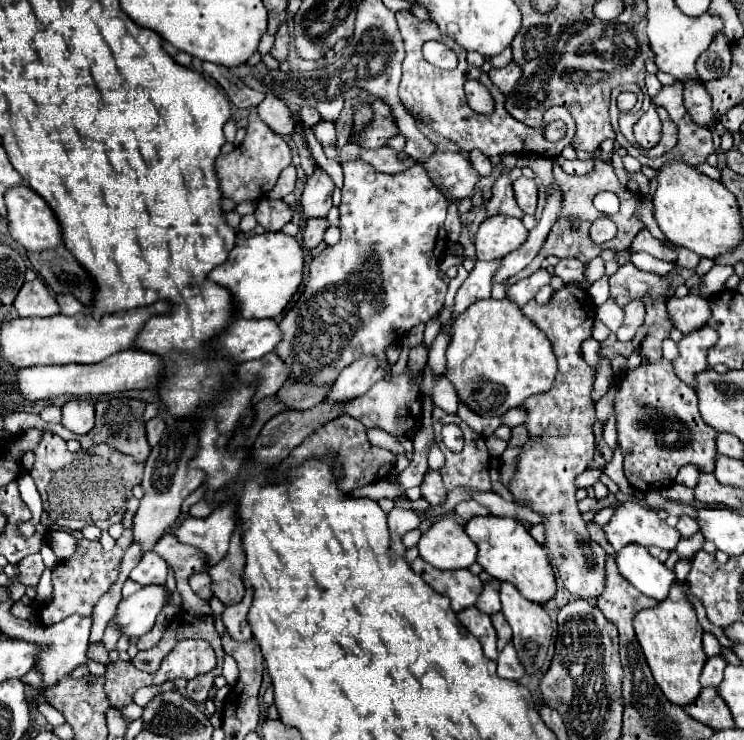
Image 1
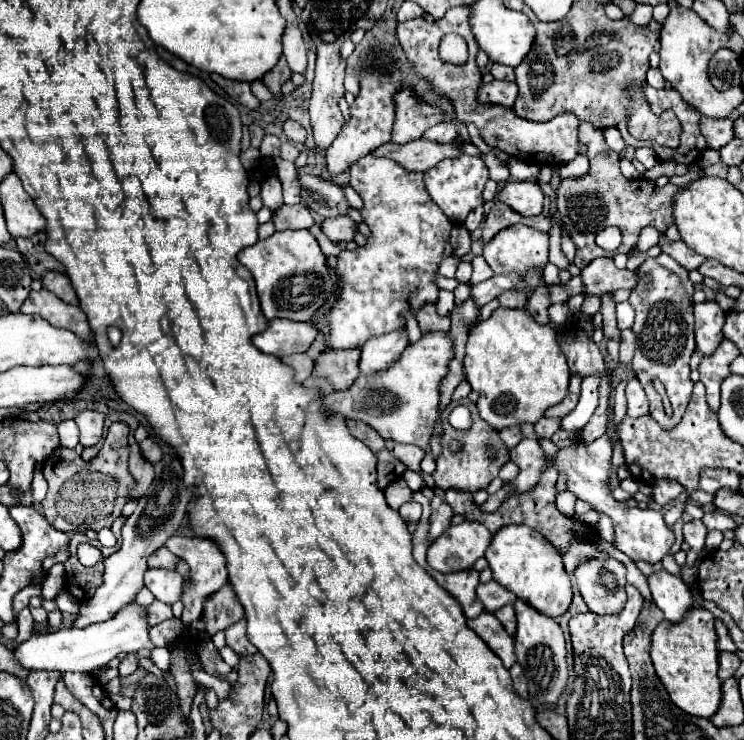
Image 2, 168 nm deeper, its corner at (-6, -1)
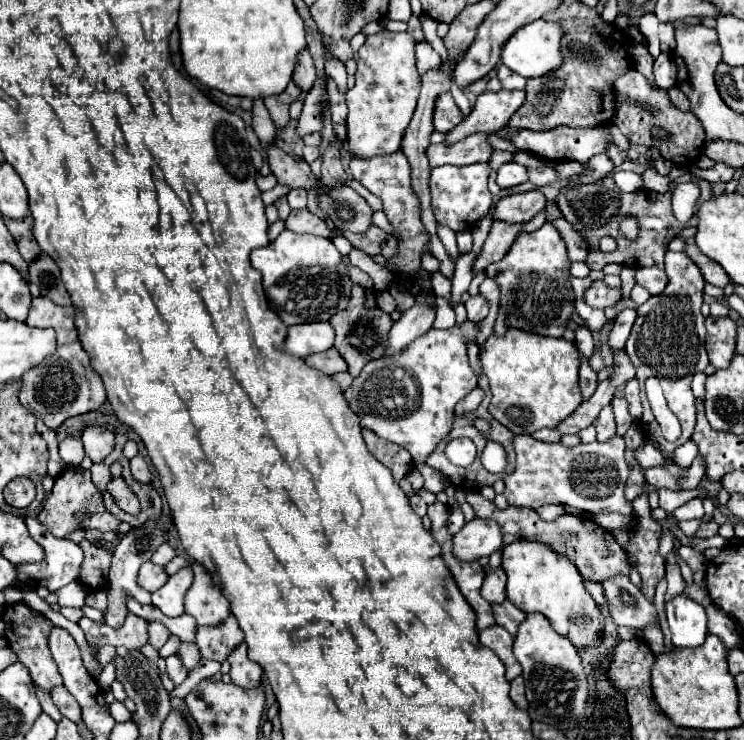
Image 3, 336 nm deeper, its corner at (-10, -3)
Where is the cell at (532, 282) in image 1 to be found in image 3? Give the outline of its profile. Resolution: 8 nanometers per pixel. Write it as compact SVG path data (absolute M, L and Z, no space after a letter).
M593 282L591 288L585 290L583 298L585 298L585 304L589 304L591 308L605 308L621 300L621 292L609 288L605 282Z

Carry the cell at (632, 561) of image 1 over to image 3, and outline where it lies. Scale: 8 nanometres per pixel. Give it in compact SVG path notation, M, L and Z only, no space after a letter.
M677 594L665 602L665 616L671 630L671 640L675 646L695 648L705 640L707 616L705 608L697 604L687 594Z

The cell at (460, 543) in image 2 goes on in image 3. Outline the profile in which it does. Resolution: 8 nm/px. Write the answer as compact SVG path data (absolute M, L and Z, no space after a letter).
M473 518L453 536L453 554L463 562L479 560L481 556L491 556L503 546L501 530L497 522Z

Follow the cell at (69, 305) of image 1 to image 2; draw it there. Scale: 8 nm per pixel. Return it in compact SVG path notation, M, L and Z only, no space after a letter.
M45 272L41 276L41 284L43 288L47 288L49 292L53 292L57 298L61 298L67 304L79 304L77 294L69 282L69 278L61 272Z

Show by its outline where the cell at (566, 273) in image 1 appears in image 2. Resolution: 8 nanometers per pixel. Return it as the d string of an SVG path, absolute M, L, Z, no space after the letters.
M597 258L587 268L583 268L581 278L585 282L585 292L591 296L603 296L605 292L617 288L635 288L639 284L639 274L635 270L619 270L612 258Z

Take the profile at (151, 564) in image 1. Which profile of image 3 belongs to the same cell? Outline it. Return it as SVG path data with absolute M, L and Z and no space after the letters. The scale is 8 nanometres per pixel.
M183 568L177 574L169 576L165 586L155 590L151 594L153 604L167 616L181 616L183 614L183 596L187 588L193 582L193 572L191 568Z

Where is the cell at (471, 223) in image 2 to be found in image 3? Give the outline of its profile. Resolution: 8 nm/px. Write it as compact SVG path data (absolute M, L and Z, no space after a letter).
M469 228L459 230L459 232L457 232L457 242L459 242L459 252L461 252L461 254L463 254L463 252L469 252L471 246L473 246L473 234L471 234L471 230L469 230Z

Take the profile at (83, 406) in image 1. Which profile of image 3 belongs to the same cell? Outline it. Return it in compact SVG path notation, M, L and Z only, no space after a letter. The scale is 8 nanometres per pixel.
M87 426L81 434L83 446L85 446L85 454L93 460L93 462L101 462L111 450L113 450L113 430L109 430L107 426Z

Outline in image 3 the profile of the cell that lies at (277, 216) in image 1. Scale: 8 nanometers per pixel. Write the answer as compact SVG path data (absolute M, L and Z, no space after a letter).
M307 208L291 210L289 218L285 220L285 228L291 232L297 232L297 234L315 234L315 236L323 236L323 238L331 236L325 220L311 214Z

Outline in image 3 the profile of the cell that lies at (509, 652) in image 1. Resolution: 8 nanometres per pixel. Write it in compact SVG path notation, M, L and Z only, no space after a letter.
M517 676L511 682L511 700L517 702L521 710L527 710L527 698L525 698L525 686L523 686L523 676Z

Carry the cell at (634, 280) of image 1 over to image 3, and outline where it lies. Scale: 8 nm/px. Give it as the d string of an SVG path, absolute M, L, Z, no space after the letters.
M667 252L665 254L665 274L669 278L665 290L657 296L651 296L645 304L641 304L637 308L637 322L631 330L625 350L637 368L637 380L639 380L641 388L649 376L663 378L667 404L669 404L671 412L681 422L681 428L683 428L681 438L675 442L667 442L665 438L659 436L659 424L655 422L649 402L643 398L641 428L659 440L661 452L669 464L667 468L649 468L645 472L645 480L657 490L659 488L677 490L677 478L681 474L681 466L673 464L673 460L667 454L691 438L691 430L695 426L695 396L691 390L691 378L695 372L705 370L705 366L709 364L707 352L705 352L705 324L703 324L703 314L701 314L705 280L703 280L699 268L683 252Z

